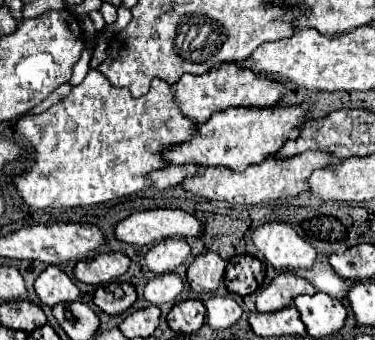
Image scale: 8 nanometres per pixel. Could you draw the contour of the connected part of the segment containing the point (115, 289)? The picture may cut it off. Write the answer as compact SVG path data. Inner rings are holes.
M110 283L94 291L94 303L110 315L124 313L136 301L136 289L130 283Z

